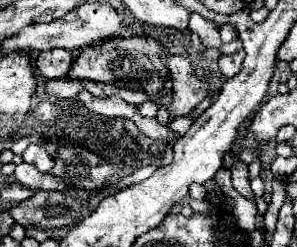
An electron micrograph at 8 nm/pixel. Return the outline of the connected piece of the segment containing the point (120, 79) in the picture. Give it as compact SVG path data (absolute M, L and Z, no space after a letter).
M114 37L112 41L100 41L96 45L88 45L78 51L74 57L72 69L68 73L68 79L88 79L88 81L102 81L102 83L112 83L120 89L136 89L148 93L156 103L158 103L158 115L156 119L166 125L170 119L170 113L164 109L168 101L172 101L172 95L162 97L162 77L168 77L168 67L160 61L160 55L166 53L162 45L158 45L152 37L148 39L136 39L136 37Z

